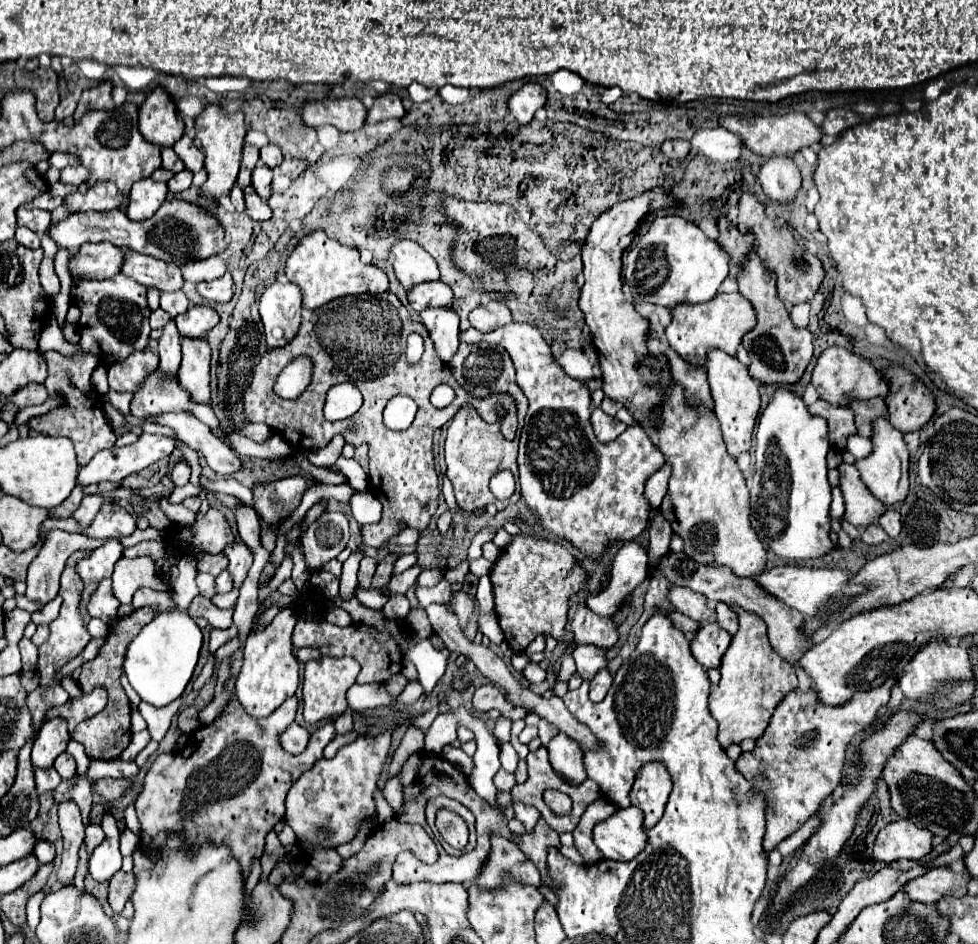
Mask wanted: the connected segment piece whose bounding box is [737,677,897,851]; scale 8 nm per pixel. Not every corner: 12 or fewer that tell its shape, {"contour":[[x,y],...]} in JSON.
{"contour":[[897,677],[839,707],[795,689],[737,769],[769,801],[765,851],[843,779]]}

